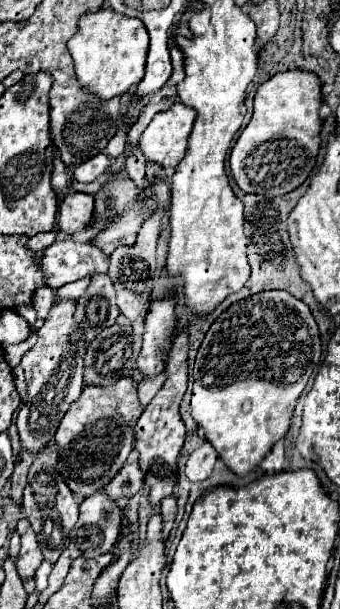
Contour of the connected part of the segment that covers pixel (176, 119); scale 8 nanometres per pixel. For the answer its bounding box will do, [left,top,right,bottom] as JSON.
[140,103,194,167]

